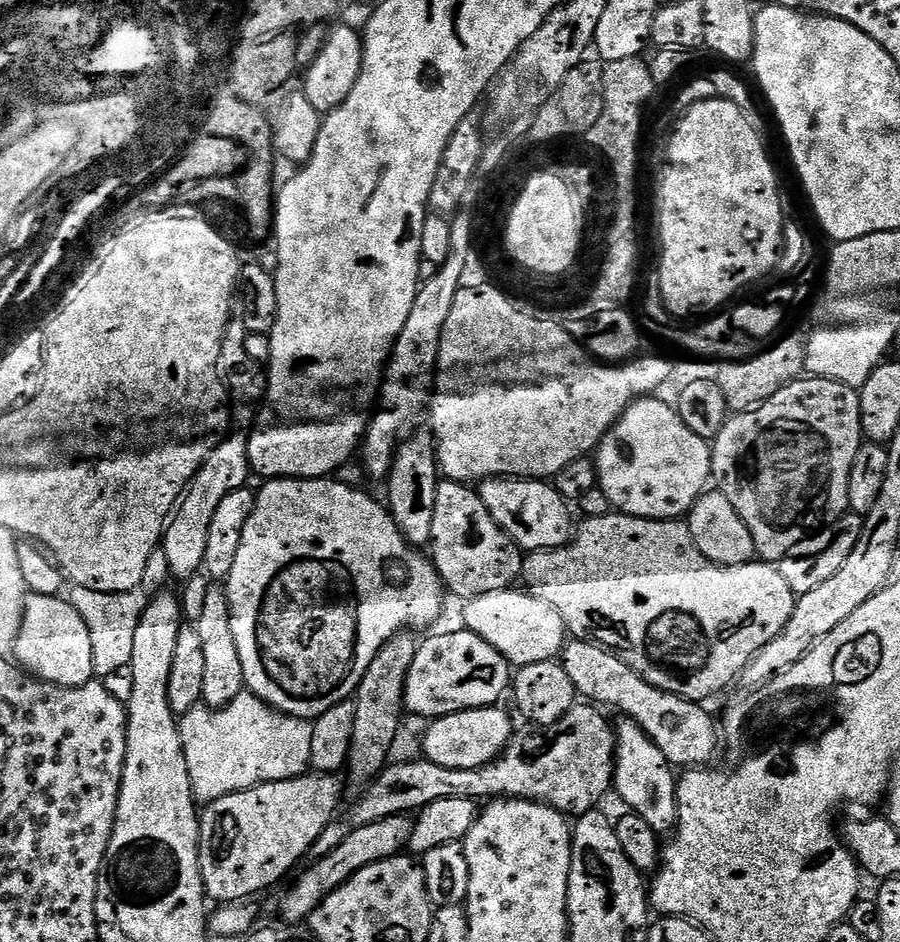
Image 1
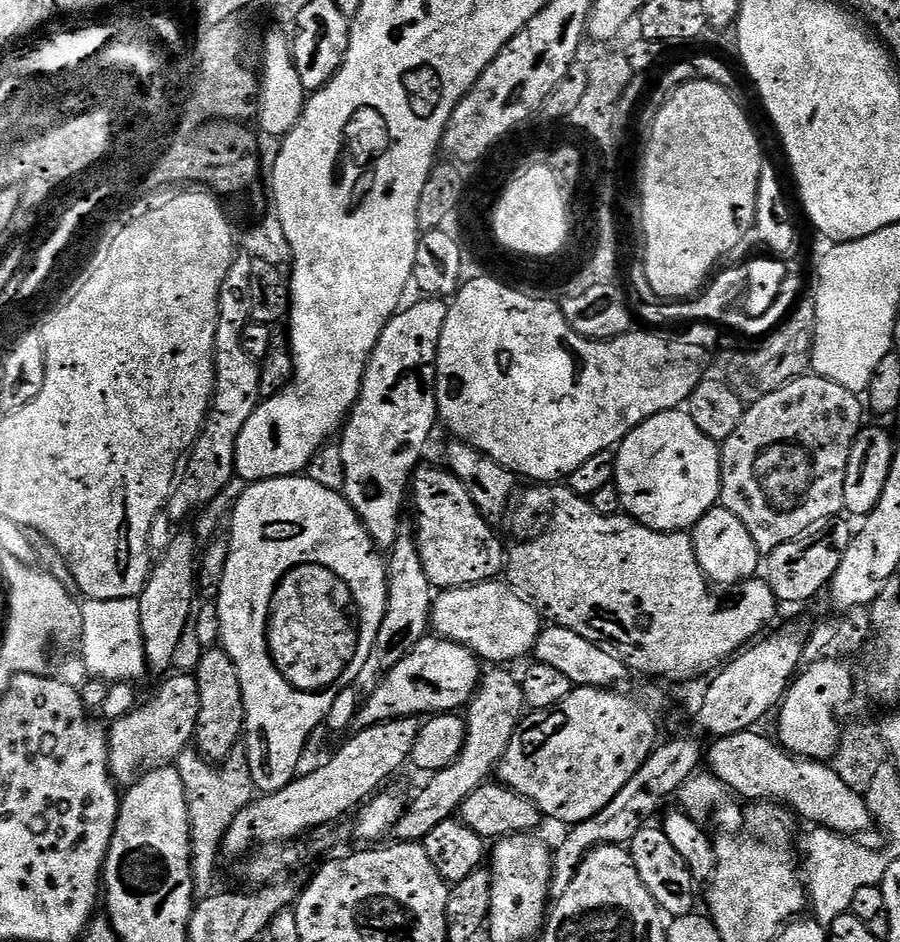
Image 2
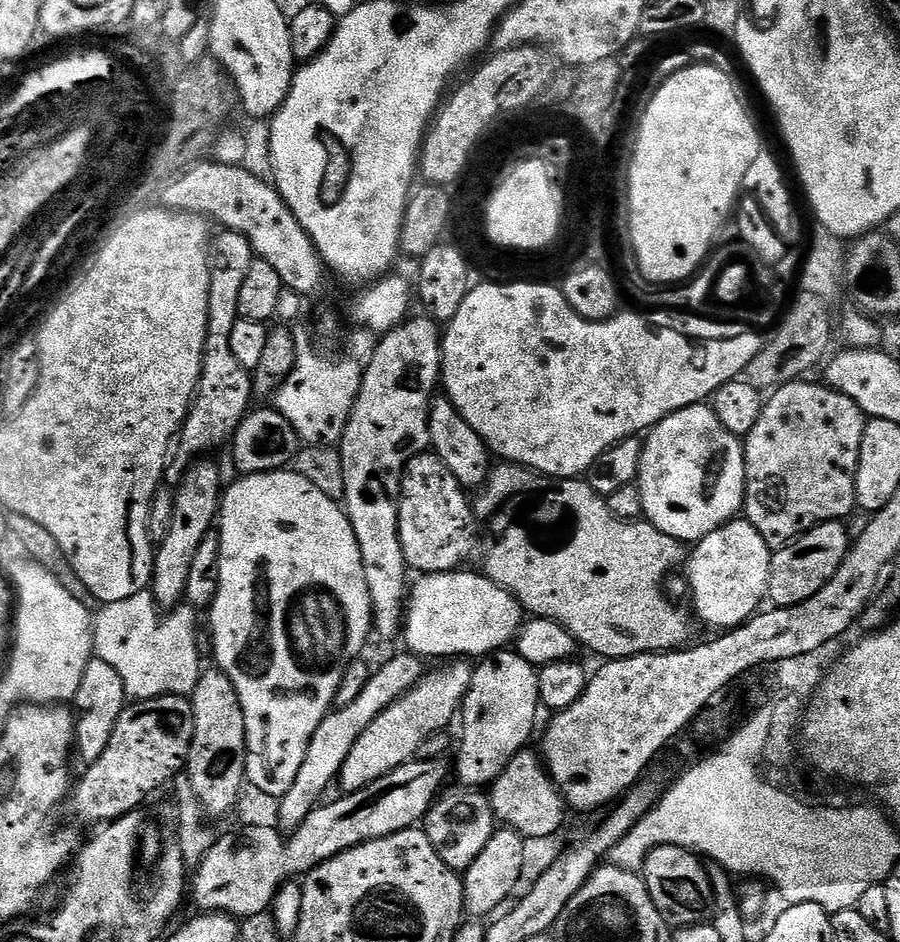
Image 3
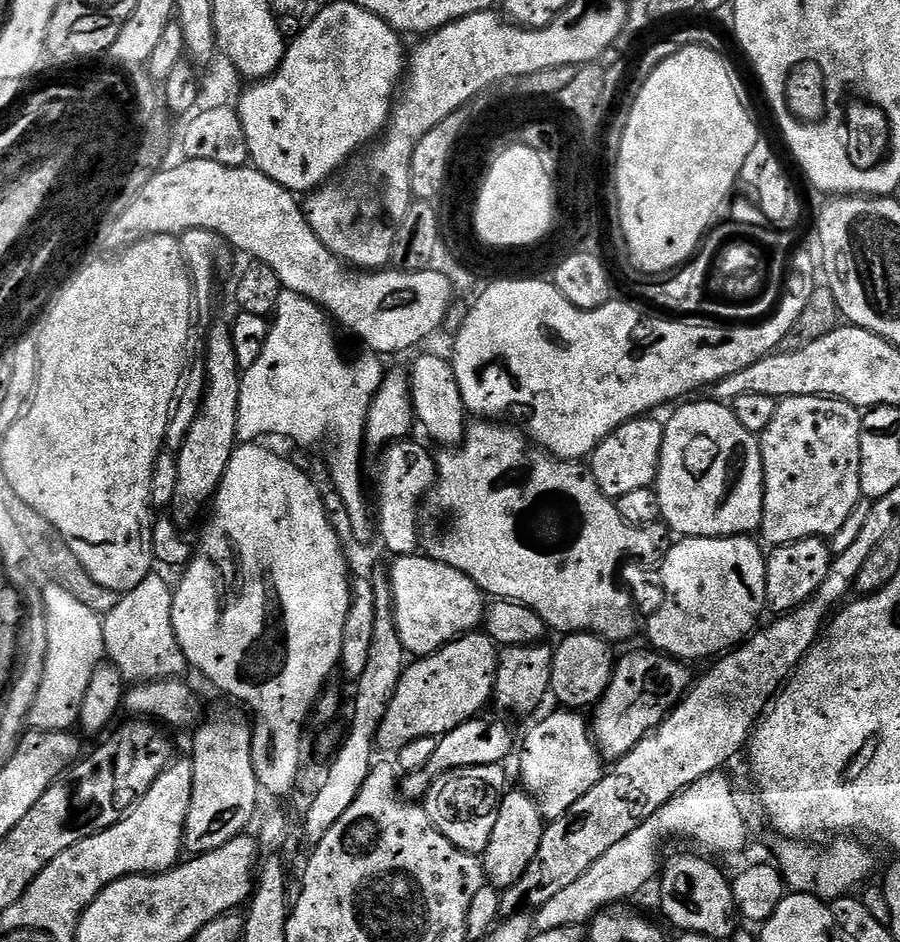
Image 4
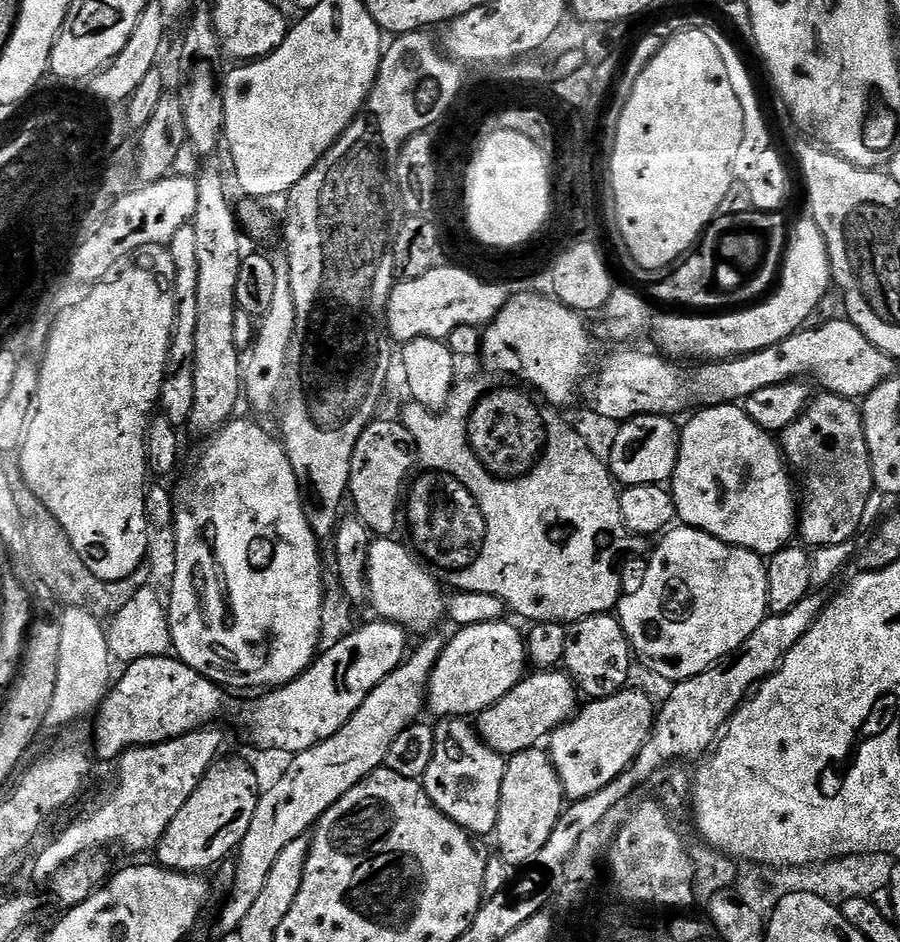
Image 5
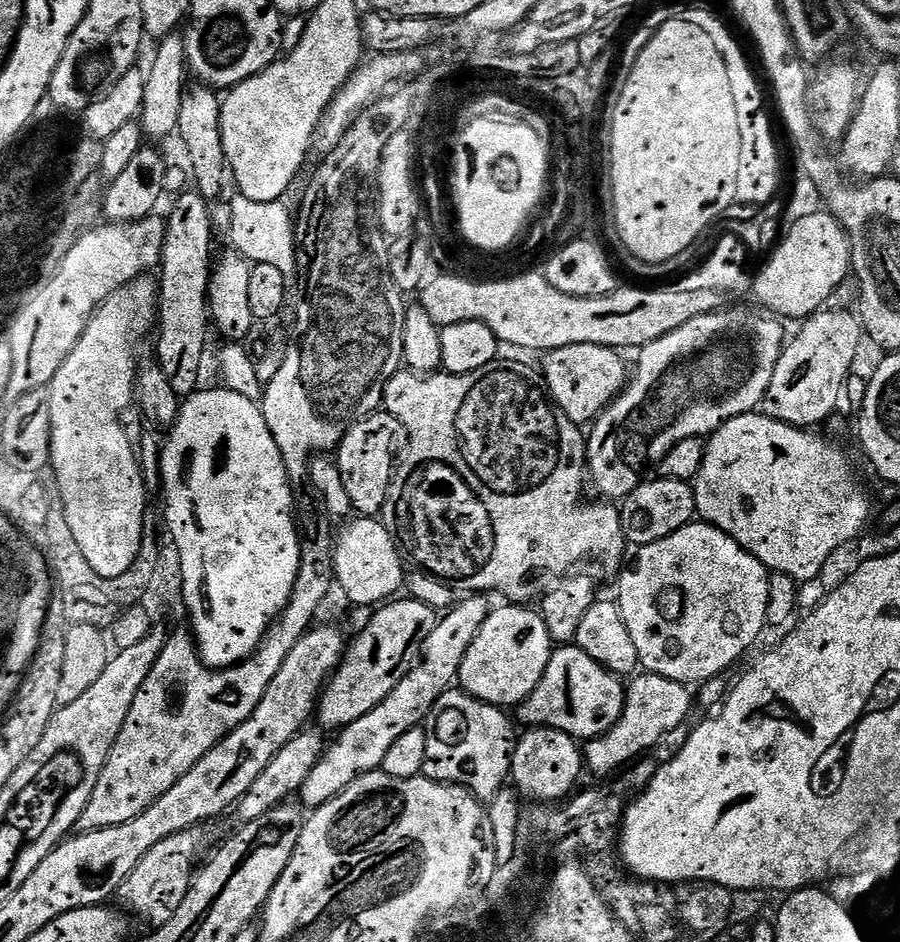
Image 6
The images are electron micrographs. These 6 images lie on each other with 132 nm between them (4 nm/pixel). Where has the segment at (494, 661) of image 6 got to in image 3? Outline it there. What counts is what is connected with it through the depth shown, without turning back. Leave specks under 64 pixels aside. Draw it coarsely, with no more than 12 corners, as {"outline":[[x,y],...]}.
{"outline":[[429,671],[370,722],[340,767],[345,793],[408,763],[472,686]]}

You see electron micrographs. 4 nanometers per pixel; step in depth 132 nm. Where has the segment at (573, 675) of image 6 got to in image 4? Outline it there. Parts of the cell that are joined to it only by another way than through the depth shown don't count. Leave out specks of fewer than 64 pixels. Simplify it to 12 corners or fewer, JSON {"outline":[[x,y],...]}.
{"outline":[[468,720],[437,739],[428,764],[403,777],[409,801],[455,768],[503,765],[512,732]]}

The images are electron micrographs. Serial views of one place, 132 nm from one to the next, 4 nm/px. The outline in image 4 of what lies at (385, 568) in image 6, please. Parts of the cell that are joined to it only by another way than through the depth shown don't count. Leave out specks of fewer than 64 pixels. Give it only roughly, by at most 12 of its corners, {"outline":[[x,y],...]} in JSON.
{"outline":[[426,554],[390,579],[405,653],[431,656],[481,627],[486,596]]}

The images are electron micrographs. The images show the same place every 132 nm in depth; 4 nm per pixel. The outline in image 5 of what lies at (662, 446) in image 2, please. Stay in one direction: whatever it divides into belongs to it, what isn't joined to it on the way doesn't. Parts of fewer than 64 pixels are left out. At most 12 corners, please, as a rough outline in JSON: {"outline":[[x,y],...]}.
{"outline":[[699,409],[670,481],[679,523],[770,558],[798,532],[777,437]]}

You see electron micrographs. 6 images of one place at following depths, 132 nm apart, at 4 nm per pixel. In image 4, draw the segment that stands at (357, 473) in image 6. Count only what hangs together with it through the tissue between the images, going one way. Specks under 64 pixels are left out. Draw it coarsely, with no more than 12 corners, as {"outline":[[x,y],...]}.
{"outline":[[412,438],[383,449],[378,536],[393,557],[418,548],[436,456]]}

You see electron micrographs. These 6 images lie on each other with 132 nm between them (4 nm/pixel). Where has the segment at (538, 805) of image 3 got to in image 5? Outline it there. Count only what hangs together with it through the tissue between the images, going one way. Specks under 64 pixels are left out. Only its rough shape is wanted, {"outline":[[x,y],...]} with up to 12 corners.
{"outline":[[635,686],[589,699],[550,737],[572,802],[610,786],[652,737]]}

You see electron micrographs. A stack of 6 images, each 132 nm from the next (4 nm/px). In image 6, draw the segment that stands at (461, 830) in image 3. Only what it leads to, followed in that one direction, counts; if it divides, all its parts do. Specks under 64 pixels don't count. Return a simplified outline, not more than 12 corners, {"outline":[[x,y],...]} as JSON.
{"outline":[[463,690],[434,702],[422,775],[491,802],[512,774],[512,720]]}

